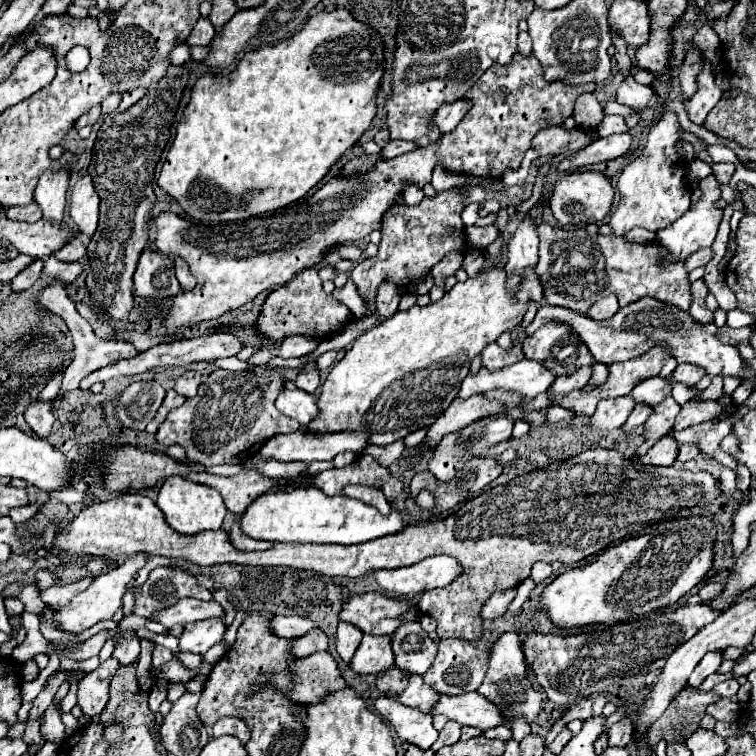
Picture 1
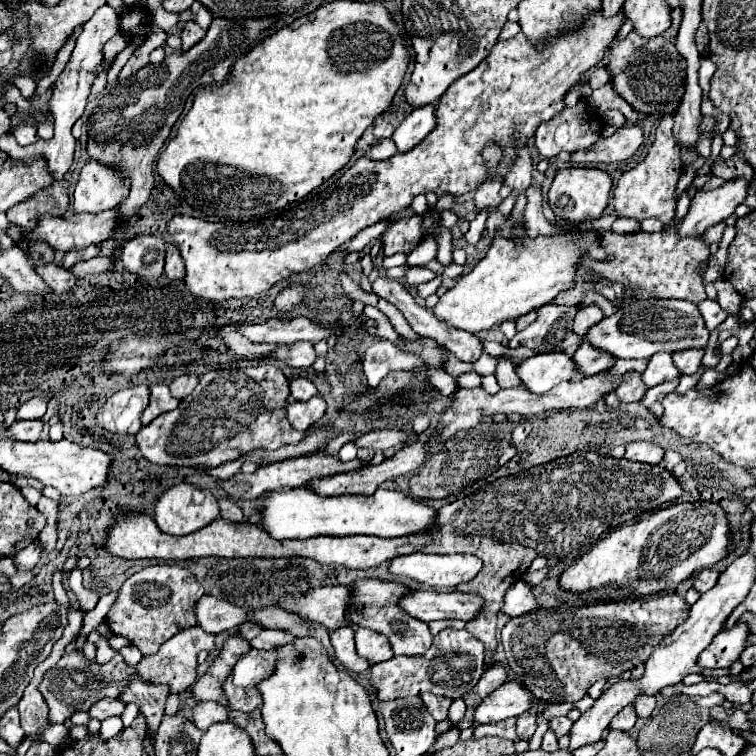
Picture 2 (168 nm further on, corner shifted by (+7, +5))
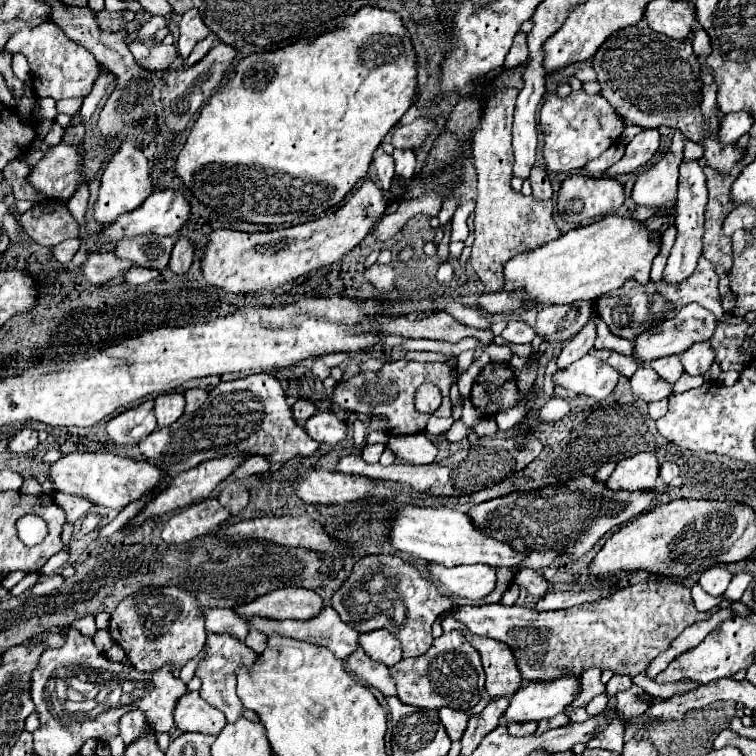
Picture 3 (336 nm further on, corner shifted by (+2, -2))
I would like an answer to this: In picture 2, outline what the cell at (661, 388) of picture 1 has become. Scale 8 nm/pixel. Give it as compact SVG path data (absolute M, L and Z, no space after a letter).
M657 353L651 357L647 369L643 371L643 381L647 387L655 387L665 381L673 381L679 377L677 367L671 361L669 353Z

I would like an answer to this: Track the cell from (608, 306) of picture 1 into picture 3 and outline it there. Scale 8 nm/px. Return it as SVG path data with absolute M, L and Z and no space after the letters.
M588 322L582 332L578 332L560 352L558 356L558 370L566 370L574 360L586 356L594 348L594 338L596 338L596 328L594 322Z

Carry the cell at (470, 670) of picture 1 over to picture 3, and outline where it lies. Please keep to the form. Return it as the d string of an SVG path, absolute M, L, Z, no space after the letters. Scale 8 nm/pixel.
M460 630L444 632L424 654L416 658L404 658L394 664L390 674L394 676L398 698L404 704L418 708L440 710L448 706L454 710L468 710L470 706L476 706L484 694L484 668L480 654L470 646Z

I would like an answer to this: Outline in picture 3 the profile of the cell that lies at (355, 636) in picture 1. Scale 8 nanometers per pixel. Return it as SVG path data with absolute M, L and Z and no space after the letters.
M358 648L352 656L348 656L346 664L354 676L358 676L366 684L374 686L376 690L380 690L384 696L396 696L396 684L390 676L388 666L372 660L362 648Z

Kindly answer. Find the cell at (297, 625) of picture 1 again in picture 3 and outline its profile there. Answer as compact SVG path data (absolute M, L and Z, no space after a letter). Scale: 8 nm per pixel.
M208 608L204 610L204 624L208 632L222 632L222 634L232 634L238 640L244 640L248 634L246 622L242 618L236 618L232 610L218 610L218 608Z

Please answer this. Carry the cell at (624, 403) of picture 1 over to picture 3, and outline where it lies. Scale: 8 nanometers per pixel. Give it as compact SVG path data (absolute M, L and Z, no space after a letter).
M650 366L640 368L632 378L630 378L634 394L638 394L644 402L654 402L668 398L672 394L672 384L660 378Z

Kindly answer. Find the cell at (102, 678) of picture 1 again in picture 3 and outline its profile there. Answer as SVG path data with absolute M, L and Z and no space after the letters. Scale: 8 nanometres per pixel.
M130 712L130 714L122 716L120 738L124 740L124 744L132 744L144 732L148 732L148 726L146 726L146 718L142 716L142 712Z

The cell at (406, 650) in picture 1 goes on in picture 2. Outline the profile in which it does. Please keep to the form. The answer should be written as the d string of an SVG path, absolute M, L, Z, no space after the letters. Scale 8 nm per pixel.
M363 579L363 581L355 581L353 589L357 589L357 601L361 601L367 607L365 613L357 619L357 625L385 635L395 655L415 657L415 655L423 655L431 647L433 635L429 633L429 625L421 621L413 621L413 617L405 617L405 613L397 609L397 597L401 597L401 593L407 593L405 585L377 581L377 579Z

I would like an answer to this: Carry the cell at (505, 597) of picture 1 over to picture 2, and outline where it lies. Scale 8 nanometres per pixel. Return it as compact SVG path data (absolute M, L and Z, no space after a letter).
M515 581L503 595L503 607L501 613L507 613L509 617L523 615L535 607L535 597L531 595L531 589L523 581Z

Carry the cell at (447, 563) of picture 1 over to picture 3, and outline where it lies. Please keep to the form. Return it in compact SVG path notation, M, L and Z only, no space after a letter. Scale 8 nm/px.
M432 564L430 572L450 594L468 600L484 600L496 588L496 568L486 564L452 568Z

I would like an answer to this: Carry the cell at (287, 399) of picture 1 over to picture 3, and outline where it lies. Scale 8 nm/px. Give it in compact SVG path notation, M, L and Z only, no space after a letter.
M316 412L310 420L306 420L304 428L310 438L328 446L336 446L348 434L346 422L340 420L334 412Z

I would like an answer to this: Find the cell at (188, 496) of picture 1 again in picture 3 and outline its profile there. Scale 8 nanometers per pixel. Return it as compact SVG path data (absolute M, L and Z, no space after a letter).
M208 498L174 514L164 524L162 540L168 544L184 544L212 532L228 518L230 518L230 512L216 498Z

